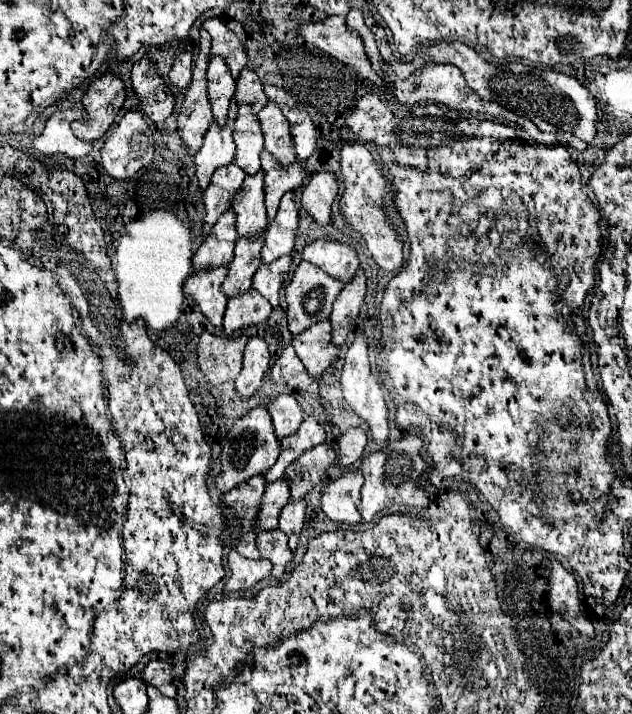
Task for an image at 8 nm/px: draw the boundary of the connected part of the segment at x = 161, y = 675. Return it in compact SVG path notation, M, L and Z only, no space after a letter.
M150 661L144 671L140 673L140 679L148 685L154 685L160 693L166 697L176 697L176 687L172 683L172 665L166 661Z

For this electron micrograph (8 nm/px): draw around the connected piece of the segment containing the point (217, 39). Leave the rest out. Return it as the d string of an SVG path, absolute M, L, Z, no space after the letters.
M214 17L206 19L206 21L202 23L202 27L204 27L204 29L210 33L210 37L212 37L210 57L216 57L216 55L224 57L224 61L226 61L226 65L228 65L232 77L238 79L240 71L246 67L246 61L248 61L246 51L244 51L242 43L238 41L238 37L236 37L220 19L214 19Z

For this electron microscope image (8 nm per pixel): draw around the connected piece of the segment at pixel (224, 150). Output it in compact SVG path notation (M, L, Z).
M232 101L224 129L220 129L218 125L210 125L210 129L204 137L204 145L196 153L194 165L196 165L196 177L198 177L200 191L204 191L208 187L212 173L218 167L228 165L232 161L232 153L236 153L236 145L232 141L232 125L236 119L236 109L238 109L238 105Z

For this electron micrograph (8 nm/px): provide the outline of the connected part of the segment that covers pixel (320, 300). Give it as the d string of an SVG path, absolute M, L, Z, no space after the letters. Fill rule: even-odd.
M302 261L298 265L298 269L294 271L294 277L290 281L290 285L286 285L286 319L288 319L288 329L292 335L302 333L304 329L308 329L310 325L324 321L330 317L332 311L332 303L336 299L336 295L342 291L344 285L340 285L340 281L332 281L332 277L326 277L326 273L322 269L316 269L312 263Z

